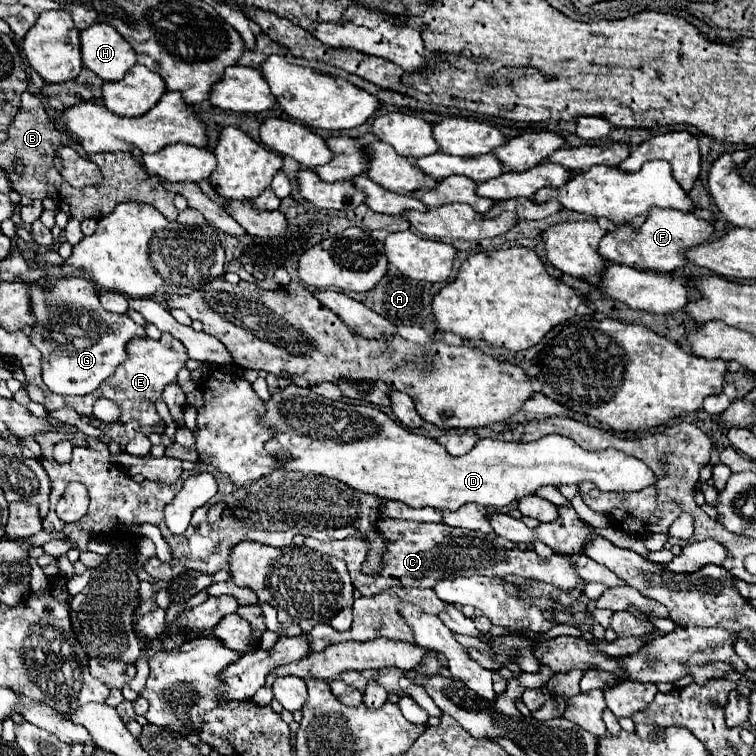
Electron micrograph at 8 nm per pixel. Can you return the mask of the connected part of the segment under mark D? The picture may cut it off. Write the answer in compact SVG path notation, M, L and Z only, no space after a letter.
M289 385L267 401L263 423L273 425L277 431L265 443L267 451L271 455L283 451L293 457L283 469L327 475L359 491L403 501L415 509L429 505L455 511L463 503L479 503L491 511L515 505L521 497L535 495L545 485L559 487L591 481L599 491L627 493L657 483L657 475L641 459L615 449L591 453L559 435L545 435L529 443L485 437L469 453L453 457L435 439L409 431L377 407L331 401L313 389L297 385Z

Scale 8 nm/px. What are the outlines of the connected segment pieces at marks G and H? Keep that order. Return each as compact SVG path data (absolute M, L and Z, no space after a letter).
M57 279L49 281L49 287L51 291L43 293L39 283L31 283L35 319L39 319L33 327L31 343L43 355L43 383L57 395L93 393L127 359L129 341L145 337L145 329L125 313L105 311L95 285L87 283L87 279Z
M93 23L81 31L83 65L105 81L121 81L137 63L131 45L105 23Z

